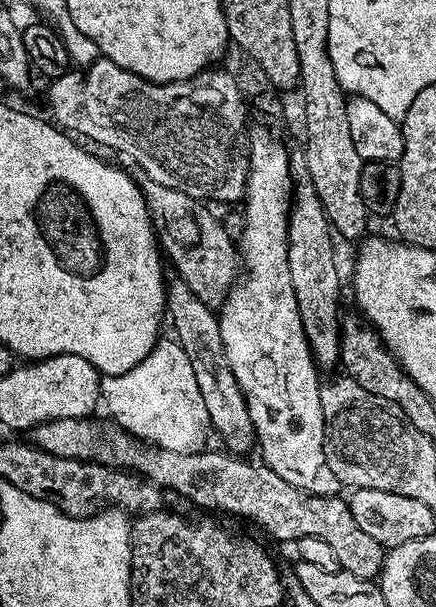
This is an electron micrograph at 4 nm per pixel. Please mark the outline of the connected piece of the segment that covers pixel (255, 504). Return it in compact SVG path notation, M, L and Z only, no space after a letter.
M94 416L81 418L53 418L41 422L29 430L30 444L51 455L95 461L98 465L109 465L112 469L134 471L154 486L164 485L179 496L192 501L199 511L216 509L219 513L232 513L235 517L248 517L256 521L265 532L279 541L294 543L302 537L325 539L339 560L342 572L351 573L366 581L378 578L383 571L385 550L377 539L357 527L353 511L342 496L322 497L301 491L293 483L285 483L277 471L268 465L243 461L242 456L230 452L178 453L160 449L157 445L144 443L132 437L110 420L95 421Z

